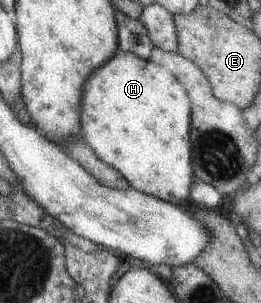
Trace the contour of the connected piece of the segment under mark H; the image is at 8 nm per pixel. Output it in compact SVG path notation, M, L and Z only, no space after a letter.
M119 48L82 84L80 136L87 146L135 190L177 206L189 201L189 187L195 180L190 164L189 119L190 104L183 85L166 68Z

